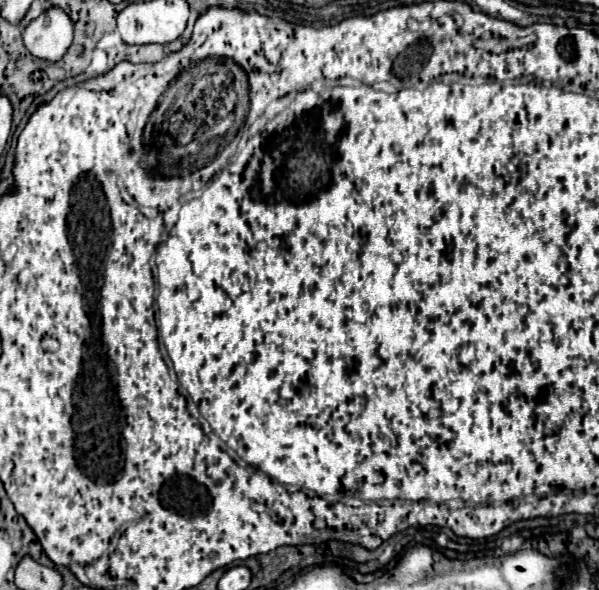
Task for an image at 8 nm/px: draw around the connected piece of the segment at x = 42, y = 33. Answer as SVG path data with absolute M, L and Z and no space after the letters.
M50 8L26 26L24 46L36 58L58 62L70 48L72 34L74 26L70 16L62 8Z

